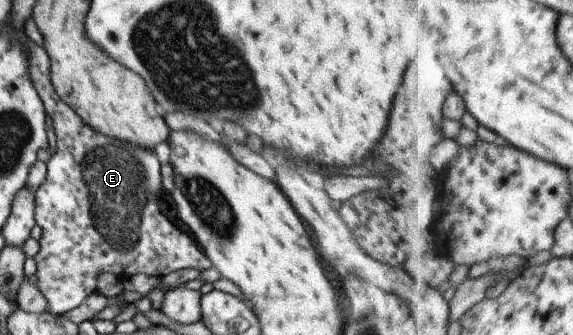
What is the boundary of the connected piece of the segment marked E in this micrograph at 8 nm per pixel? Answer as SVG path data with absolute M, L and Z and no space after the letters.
M26 40L26 54L28 54L28 60L30 60L30 64L28 64L30 80L32 80L34 88L37 89L38 95L41 97L42 103L46 108L46 112L48 112L48 116L51 116L51 122L56 134L56 141L53 147L51 147L52 158L46 163L46 179L40 184L38 190L35 191L34 208L36 225L42 229L42 238L39 240L41 248L39 253L34 257L36 265L38 266L38 272L36 272L38 282L36 282L35 286L48 301L48 306L50 307L49 314L52 314L54 317L61 315L65 316L68 312L71 312L74 308L80 306L90 294L97 291L97 278L101 271L111 272L117 277L122 276L122 278L124 278L124 276L132 277L138 274L146 274L147 276L160 279L162 276L164 277L177 270L193 268L194 270L202 272L210 269L213 265L210 263L210 260L207 260L207 257L198 244L196 244L196 241L177 229L159 210L157 199L159 199L159 196L164 189L161 184L161 164L155 150L142 149L137 145L130 145L129 143L103 136L92 128L86 127L86 124L84 124L84 122L82 122L82 120L74 113L74 110L69 108L54 91L53 85L51 84L50 72L48 70L50 64L48 64L48 54L46 54L46 50L40 48L38 44L34 44L32 40Z

